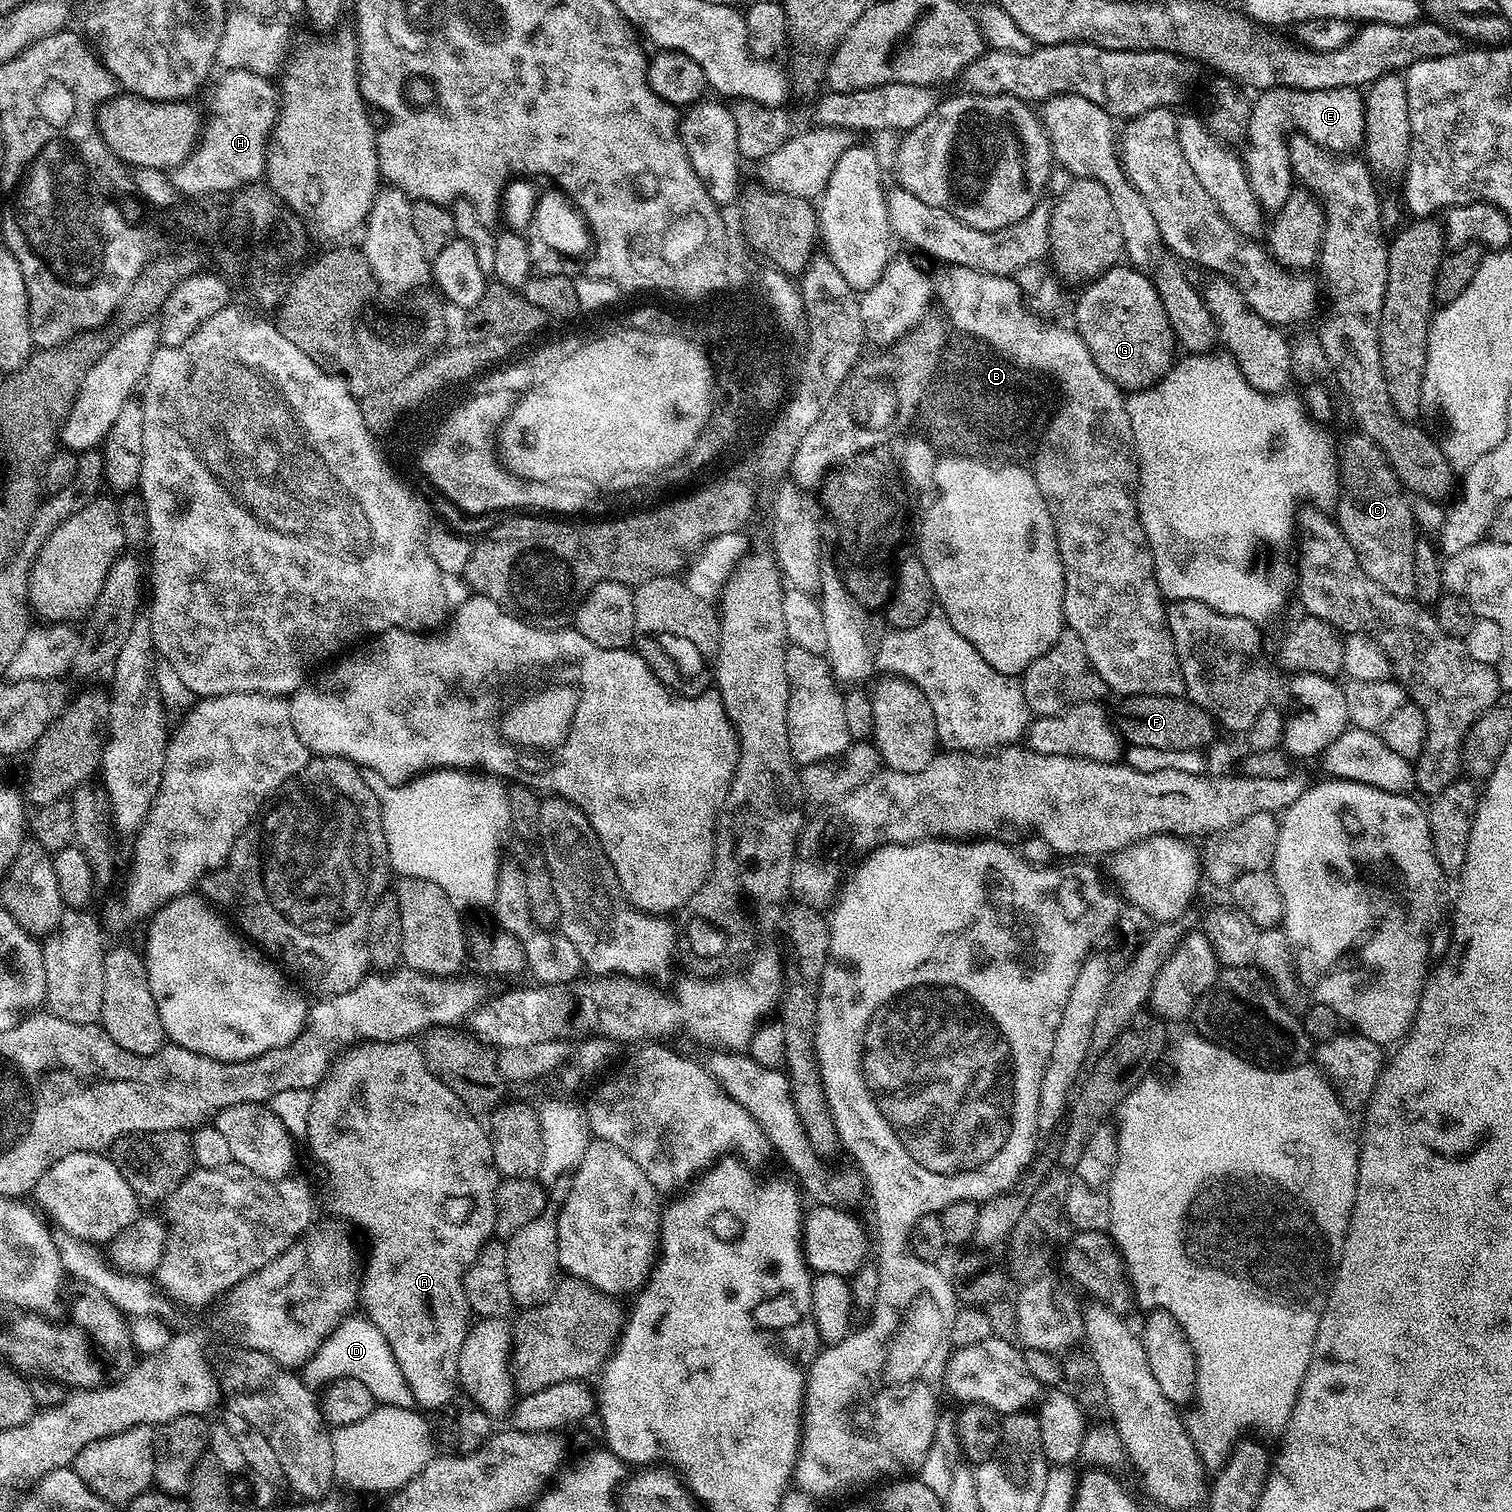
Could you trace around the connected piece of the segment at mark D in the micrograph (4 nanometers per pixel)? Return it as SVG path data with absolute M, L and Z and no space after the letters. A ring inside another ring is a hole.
M366 1318L360 1320L345 1319L332 1333L324 1339L323 1344L314 1355L303 1365L302 1376L309 1385L331 1385L340 1380L357 1380L374 1394L381 1405L389 1408L412 1408L416 1399L408 1389L406 1378L380 1331Z

